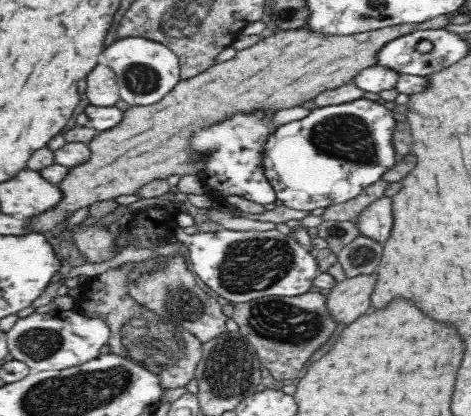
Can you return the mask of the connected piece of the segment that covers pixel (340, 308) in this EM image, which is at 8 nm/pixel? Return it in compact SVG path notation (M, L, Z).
M377 273L356 275L338 282L329 289L326 307L338 323L352 323L370 307L370 293L377 282Z

